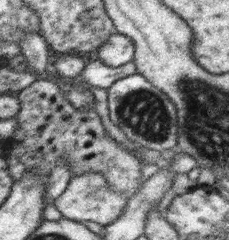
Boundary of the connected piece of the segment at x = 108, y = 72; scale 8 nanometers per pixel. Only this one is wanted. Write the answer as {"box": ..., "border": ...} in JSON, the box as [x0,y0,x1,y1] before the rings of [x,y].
{"box":[79,59,137,90],"border":[[[97,59],[84,67],[79,79],[86,82],[88,86],[94,86],[94,88],[105,88],[108,90],[114,81],[120,80],[120,78],[124,78],[125,76],[136,72],[137,68],[133,60],[114,68]]]}

